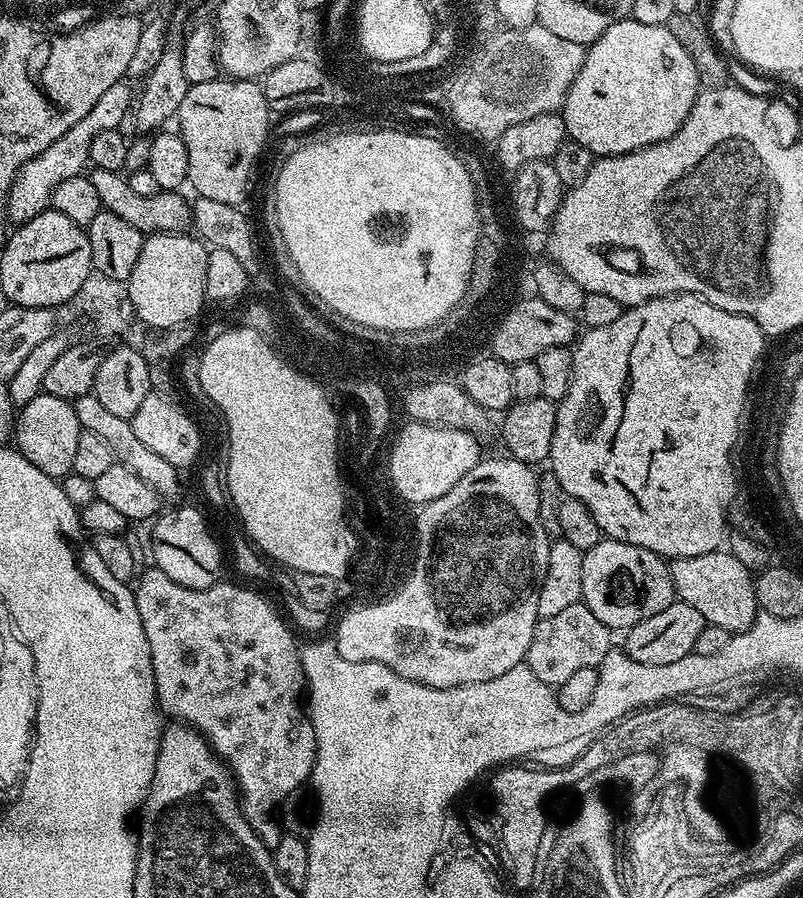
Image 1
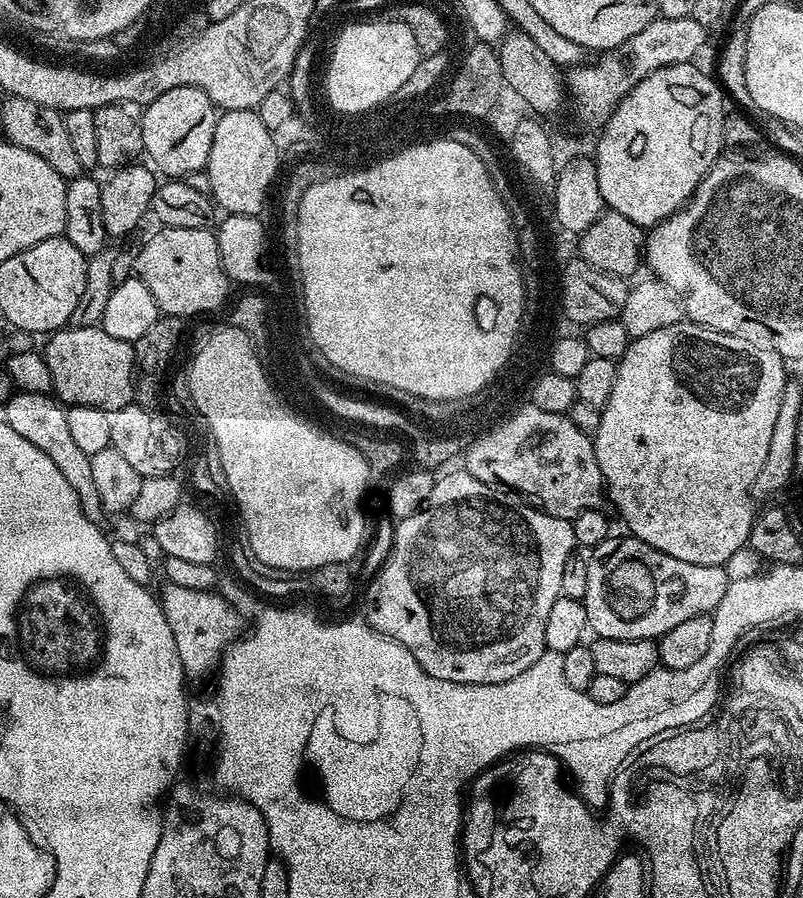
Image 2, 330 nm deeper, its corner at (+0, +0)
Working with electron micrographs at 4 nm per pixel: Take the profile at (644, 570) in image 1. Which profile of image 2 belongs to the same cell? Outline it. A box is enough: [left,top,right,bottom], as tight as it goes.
[583,539,730,640]

